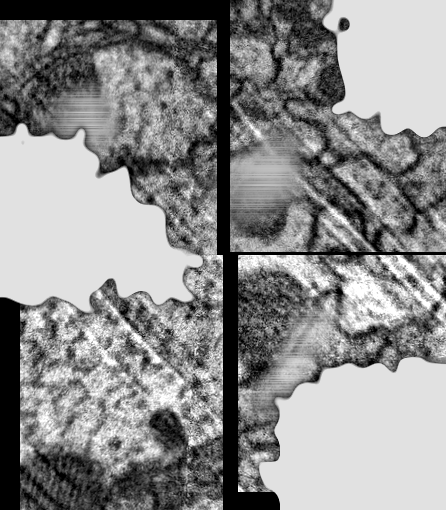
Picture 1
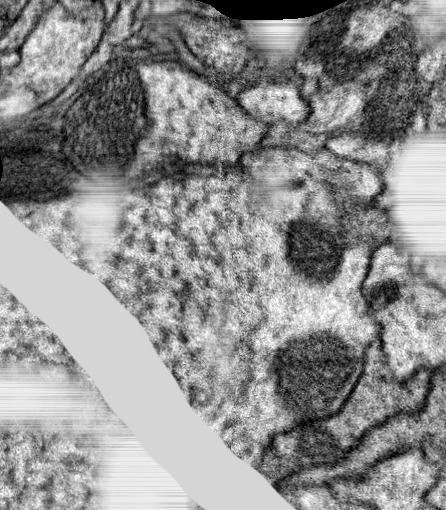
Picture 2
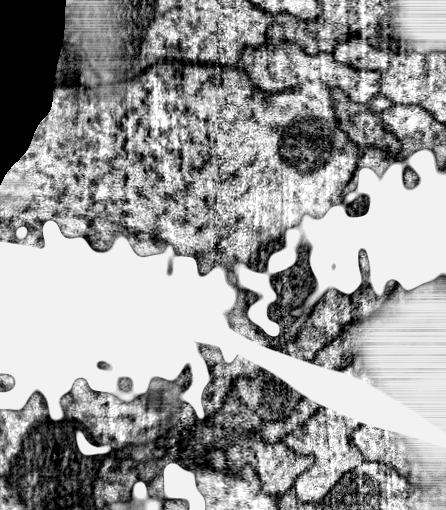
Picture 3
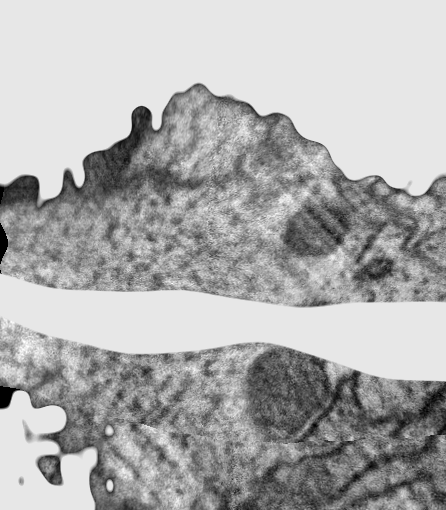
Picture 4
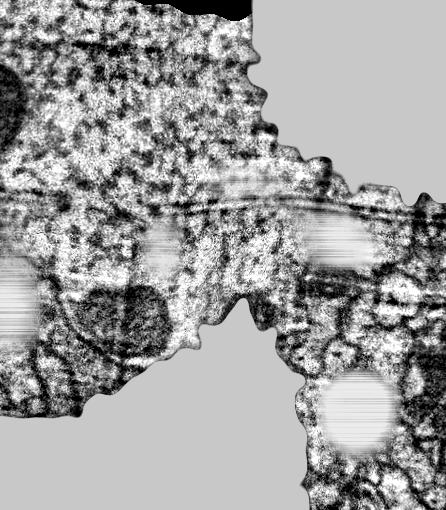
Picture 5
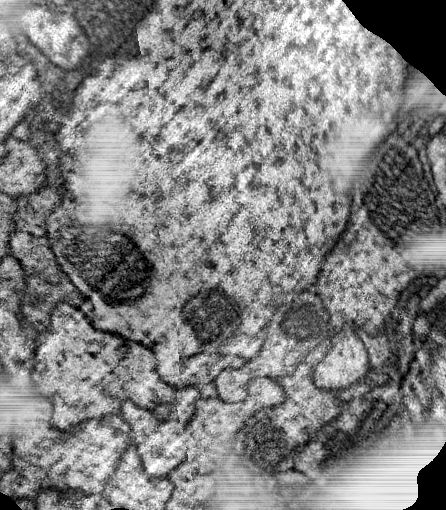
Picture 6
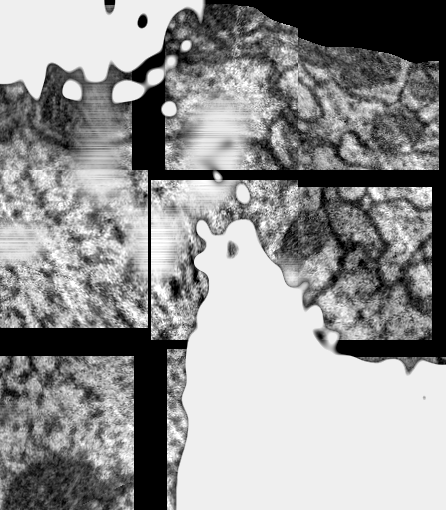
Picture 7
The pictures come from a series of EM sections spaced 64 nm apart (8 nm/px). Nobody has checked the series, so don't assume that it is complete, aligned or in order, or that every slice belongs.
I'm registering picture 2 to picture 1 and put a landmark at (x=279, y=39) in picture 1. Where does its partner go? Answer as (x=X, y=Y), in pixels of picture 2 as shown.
(x=308, y=84)

